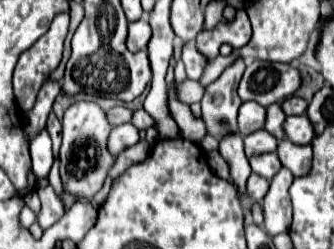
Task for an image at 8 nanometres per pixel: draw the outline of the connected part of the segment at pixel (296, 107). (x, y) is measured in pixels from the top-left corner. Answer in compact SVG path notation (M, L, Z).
M287 97L281 103L281 109L283 109L285 115L303 115L305 109L307 109L307 101L301 99L301 97Z

